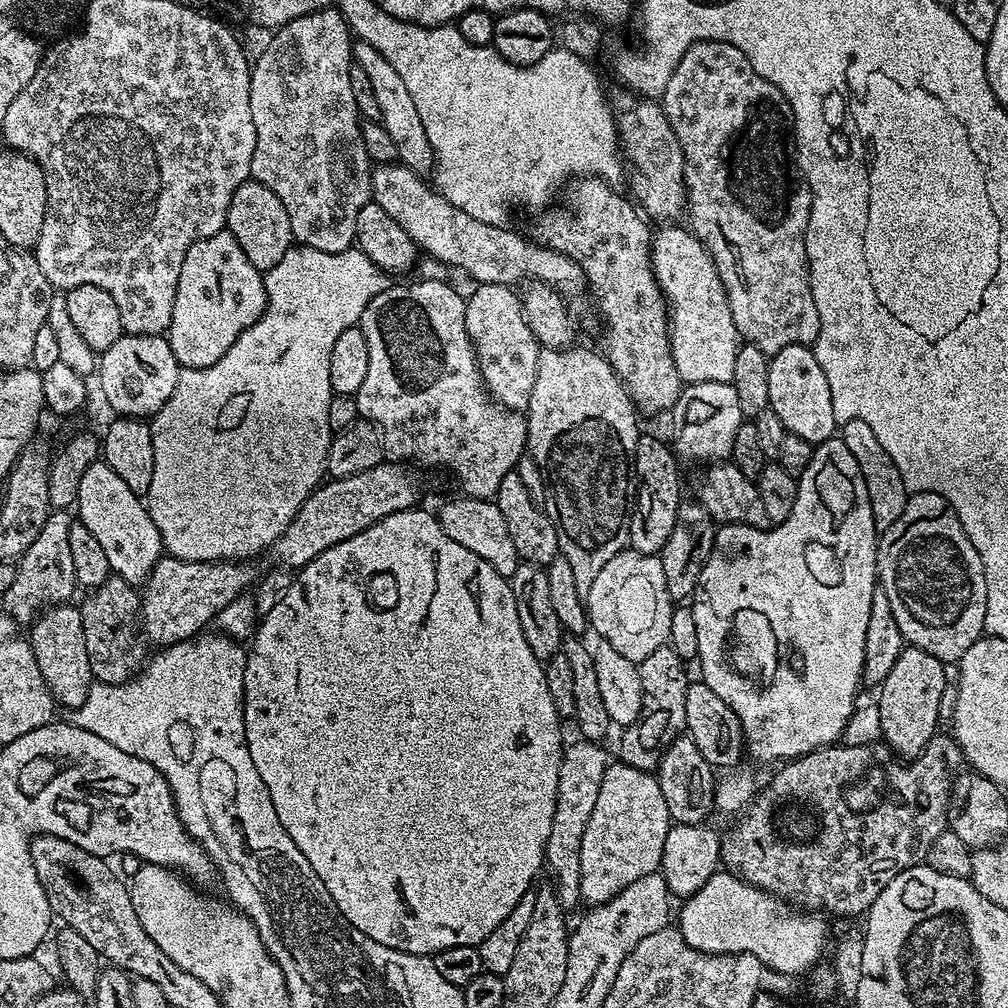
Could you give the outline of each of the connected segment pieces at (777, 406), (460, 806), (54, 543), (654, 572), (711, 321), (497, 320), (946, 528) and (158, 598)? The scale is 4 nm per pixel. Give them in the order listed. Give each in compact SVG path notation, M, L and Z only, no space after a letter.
M795 344L778 350L768 361L770 370L770 398L768 407L778 414L778 422L787 430L789 436L806 438L813 446L833 439L838 425L834 418L834 402L830 398L830 382L818 366L815 351L809 345Z
M413 506L374 522L374 526L354 534L354 538L346 538L346 542L338 542L330 546L330 550L318 554L318 558L314 558L299 569L295 573L292 585L284 592L280 604L274 606L274 610L263 613L250 643L252 648L250 644L246 652L248 661L244 675L244 729L250 758L254 766L258 766L258 774L262 774L262 782L266 782L270 802L274 802L274 810L278 814L278 822L282 822L286 834L294 838L294 846L298 846L298 850L306 854L306 862L310 862L314 874L322 878L322 886L330 890L330 898L334 898L334 906L342 910L346 922L362 930L366 938L374 938L374 942L382 942L382 946L390 946L394 950L409 952L415 956L432 956L450 946L471 944L479 946L482 938L486 938L486 934L490 934L490 930L494 930L494 926L498 926L498 922L502 922L502 918L506 918L506 914L510 914L510 910L518 906L520 899L529 895L530 889L537 883L536 875L539 874L540 867L542 869L545 867L544 851L546 842L550 838L550 830L554 826L554 810L558 798L558 772L562 766L566 747L566 739L564 740L563 734L560 733L562 717L556 712L554 700L550 696L544 673L545 665L534 654L534 650L530 650L526 642L526 634L522 634L522 622L518 622L518 606L514 602L511 583L502 574L498 574L498 570L494 570L490 562L478 558L474 550L466 550L466 546L454 542L454 538L450 538L450 534L442 530L439 519L433 513L431 516L430 513L423 512L420 506Z
M64 510L49 511L48 521L42 526L38 538L34 538L32 545L18 561L14 582L10 582L10 590L6 590L2 598L3 611L11 616L17 625L31 625L43 609L49 605L67 604L73 599L71 596L78 592L74 557L70 554L70 526L74 520L68 515Z
M625 550L610 558L610 562L602 566L598 578L594 578L594 586L590 586L586 607L591 631L593 633L596 631L603 643L614 646L614 650L618 650L622 658L639 662L654 654L654 650L665 647L669 643L668 635L672 632L674 602L666 590L666 573L662 570L659 555L647 556L641 552Z
M664 226L652 237L652 271L670 301L670 331L674 366L684 384L732 383L738 337L734 318L712 256L687 227Z
M476 284L472 297L466 300L466 330L472 339L476 351L476 361L480 367L480 379L491 399L501 409L512 414L527 413L530 402L530 390L534 390L534 374L538 374L538 358L542 351L541 344L534 338L530 326L524 317L524 308L520 304L520 296L512 293L507 284Z
M933 492L909 495L906 510L902 510L898 522L879 537L876 570L878 586L886 592L898 630L911 647L926 650L926 654L952 666L963 658L975 640L985 635L986 574L982 570L982 558L978 558L978 550L966 538L962 522L946 498Z
M161 555L144 581L140 596L138 624L147 643L167 646L203 633L207 629L204 627L219 617L227 604L245 595L252 584L252 572L248 567L244 562L180 560L177 556Z

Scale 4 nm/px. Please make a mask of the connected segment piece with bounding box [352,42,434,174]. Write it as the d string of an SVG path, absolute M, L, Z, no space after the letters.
M363 42L353 43L352 58L355 67L366 70L366 78L370 78L370 84L374 86L374 94L382 110L379 123L383 124L386 134L394 138L399 163L421 174L431 173L434 168L434 157L430 138L426 138L426 126L422 126L422 118L418 118L414 98L410 98L410 90L406 90L406 82L402 82L398 70L394 70L394 66L390 66L390 62L386 62L386 58L382 58L382 54L374 50L374 46Z

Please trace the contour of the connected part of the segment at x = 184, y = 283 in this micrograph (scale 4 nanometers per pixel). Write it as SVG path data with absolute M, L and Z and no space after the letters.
M225 230L195 240L186 250L186 258L182 261L182 274L178 274L178 290L174 294L174 314L170 318L170 326L166 339L170 350L174 350L174 358L181 368L209 368L234 346L234 342L247 328L254 327L268 307L268 291L264 289L264 277L246 258L242 246L233 238L231 232Z

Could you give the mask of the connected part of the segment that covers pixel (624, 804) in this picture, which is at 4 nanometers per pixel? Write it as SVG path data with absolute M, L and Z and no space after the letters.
M623 762L609 763L594 814L586 822L580 851L580 899L588 906L604 904L614 898L630 882L646 878L657 871L666 846L666 834L674 827L666 798L662 798L659 779L653 773L643 772Z

